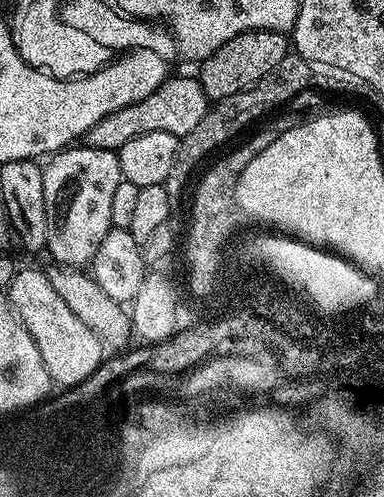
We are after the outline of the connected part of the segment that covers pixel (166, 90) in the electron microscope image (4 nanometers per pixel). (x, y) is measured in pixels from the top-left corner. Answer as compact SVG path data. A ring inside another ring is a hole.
M171 75L165 84L153 91L153 95L117 111L112 117L101 119L101 123L97 123L87 132L85 141L92 149L117 151L125 143L129 143L129 139L145 135L145 131L169 131L169 135L182 139L189 135L189 131L193 131L193 127L197 127L197 123L201 123L201 119L205 119L208 108L209 99L201 87L198 76Z

